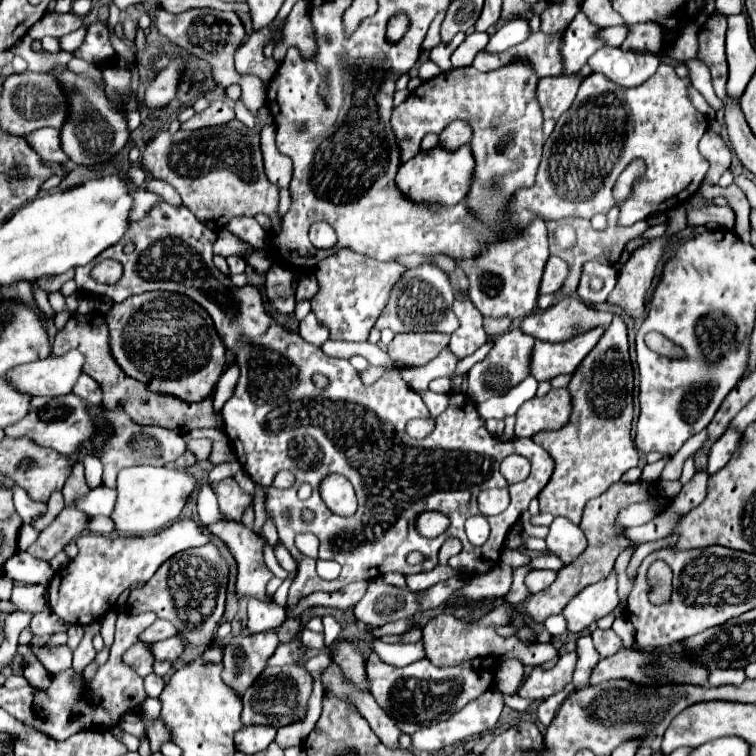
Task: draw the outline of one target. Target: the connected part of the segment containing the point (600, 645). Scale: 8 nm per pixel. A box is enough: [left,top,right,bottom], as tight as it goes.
[592,629,622,659]

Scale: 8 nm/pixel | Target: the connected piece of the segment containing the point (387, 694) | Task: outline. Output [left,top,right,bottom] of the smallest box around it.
[366,659,496,735]

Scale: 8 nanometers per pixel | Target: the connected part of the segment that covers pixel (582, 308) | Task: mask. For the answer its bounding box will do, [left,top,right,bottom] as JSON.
[520,295,610,341]

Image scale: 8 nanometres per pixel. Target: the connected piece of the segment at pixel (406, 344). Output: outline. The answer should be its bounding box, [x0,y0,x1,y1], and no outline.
[388,333,448,367]

